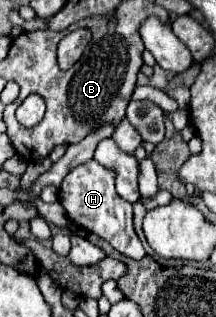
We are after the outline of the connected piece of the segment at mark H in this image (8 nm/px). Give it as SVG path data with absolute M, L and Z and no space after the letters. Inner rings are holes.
M88 161L76 169L72 169L58 191L60 203L66 211L66 215L70 217L70 221L78 227L84 227L100 237L104 237L106 241L110 241L110 245L132 257L132 259L142 259L144 247L134 231L134 223L132 223L132 203L128 203L126 199L120 199L116 189L114 189L114 169L106 169L104 165L98 165L96 161Z

